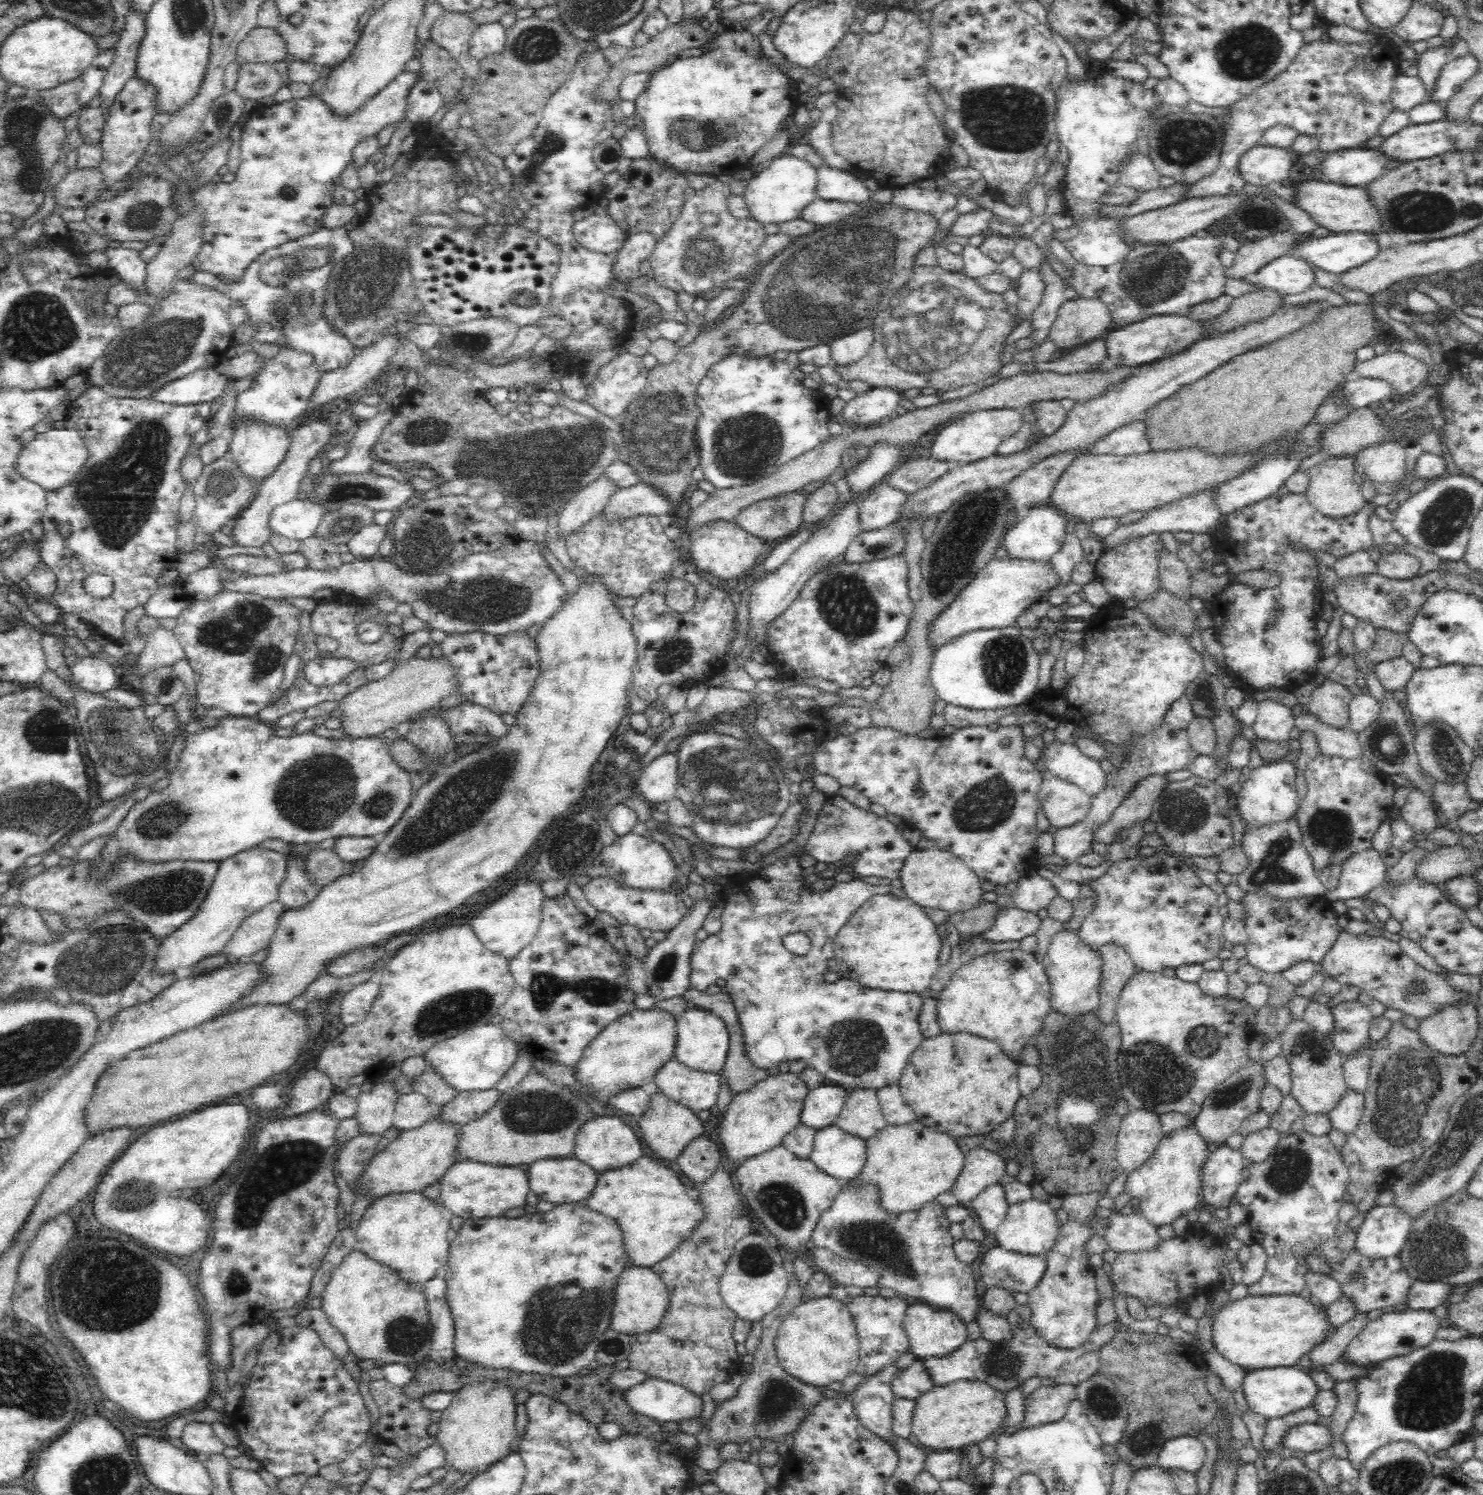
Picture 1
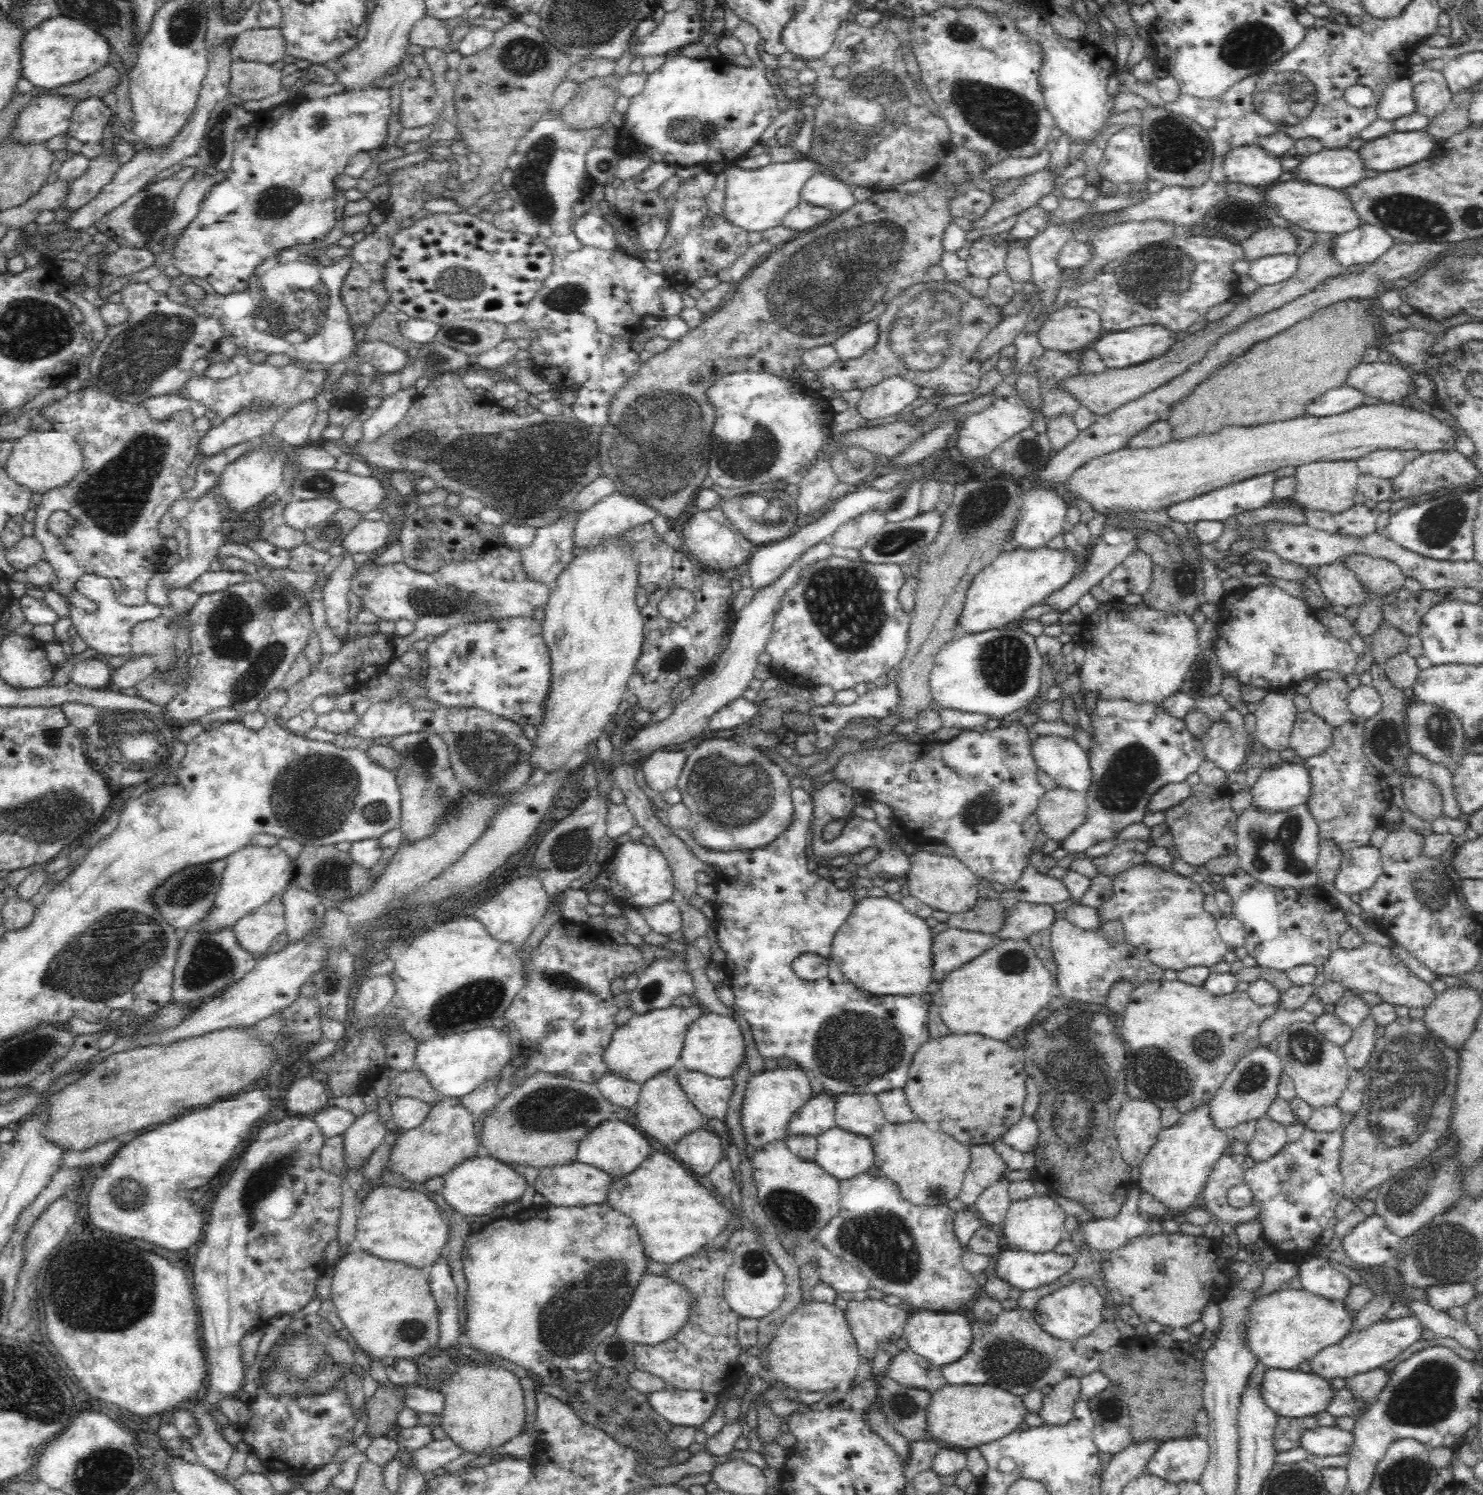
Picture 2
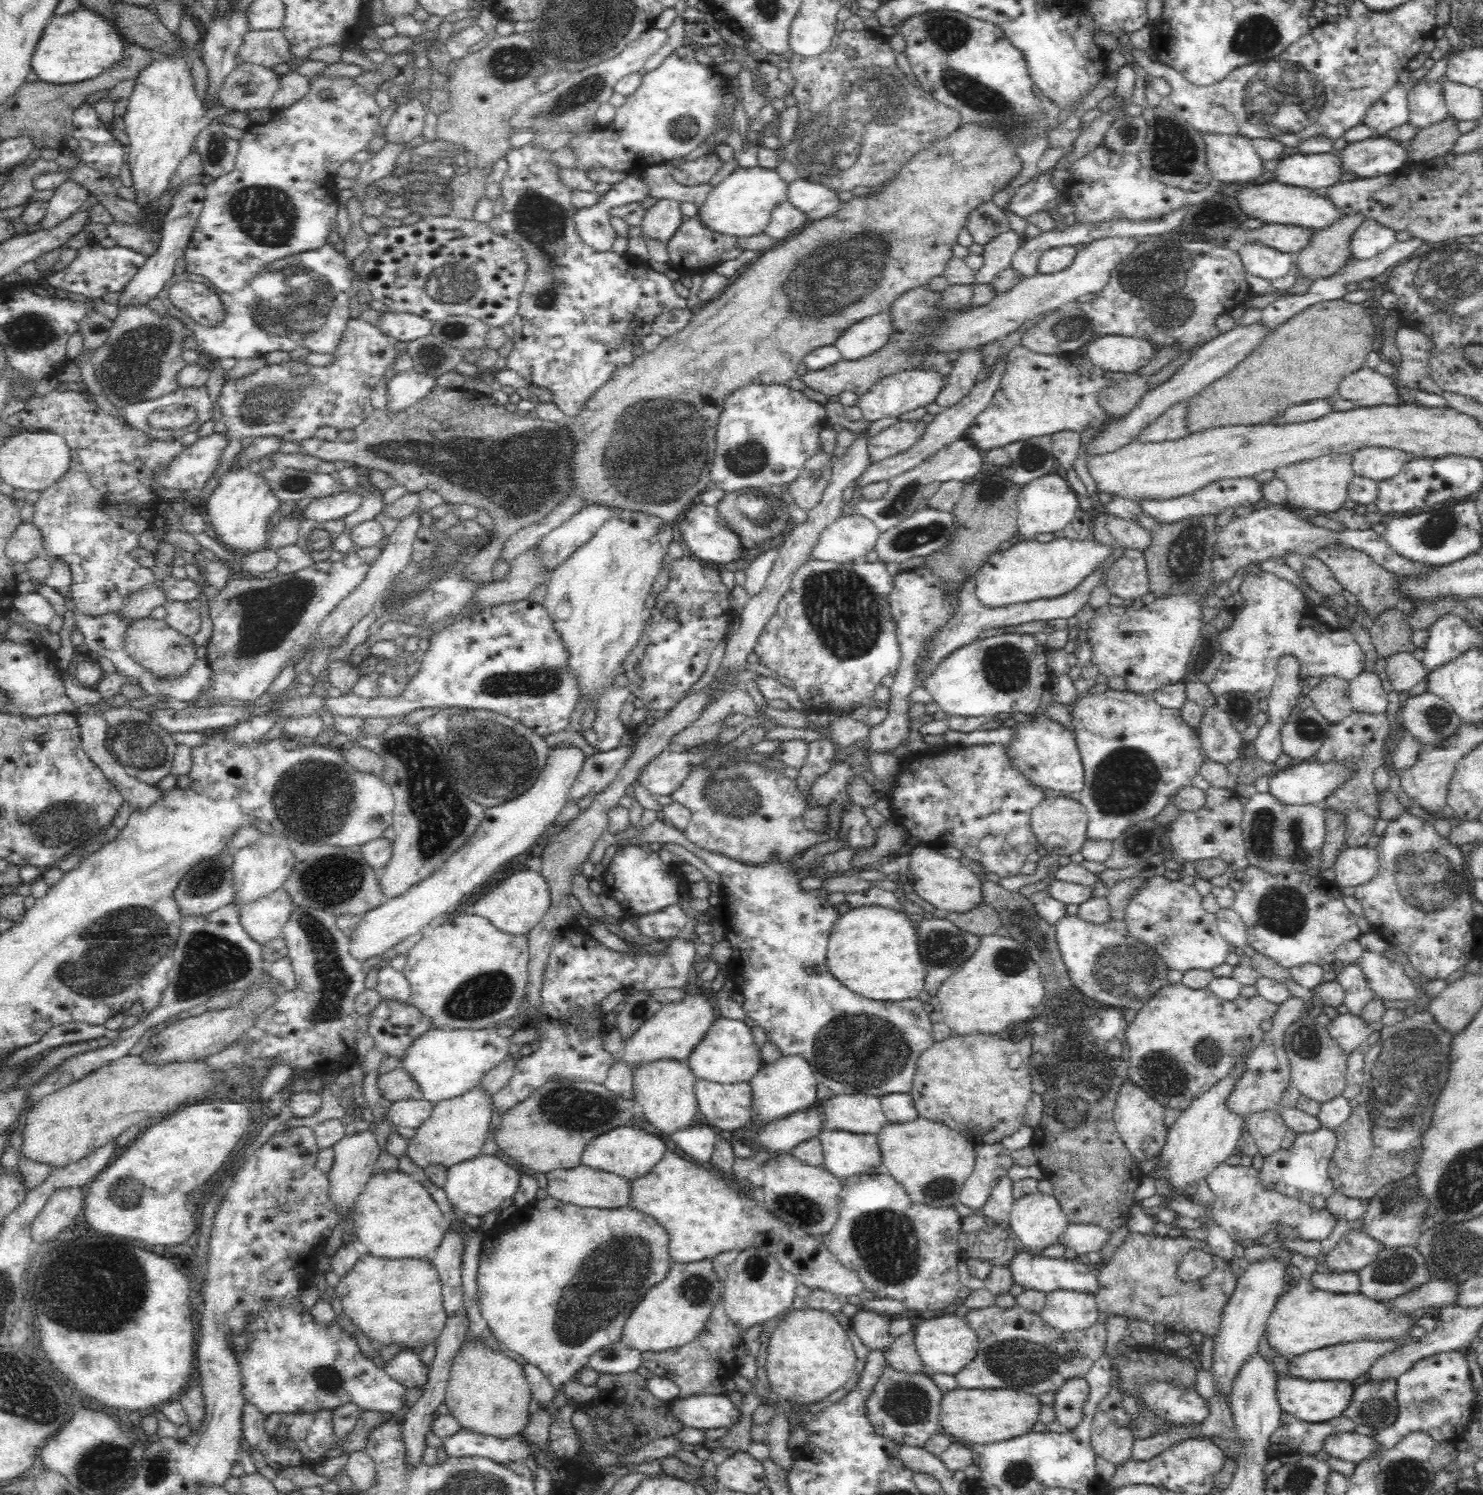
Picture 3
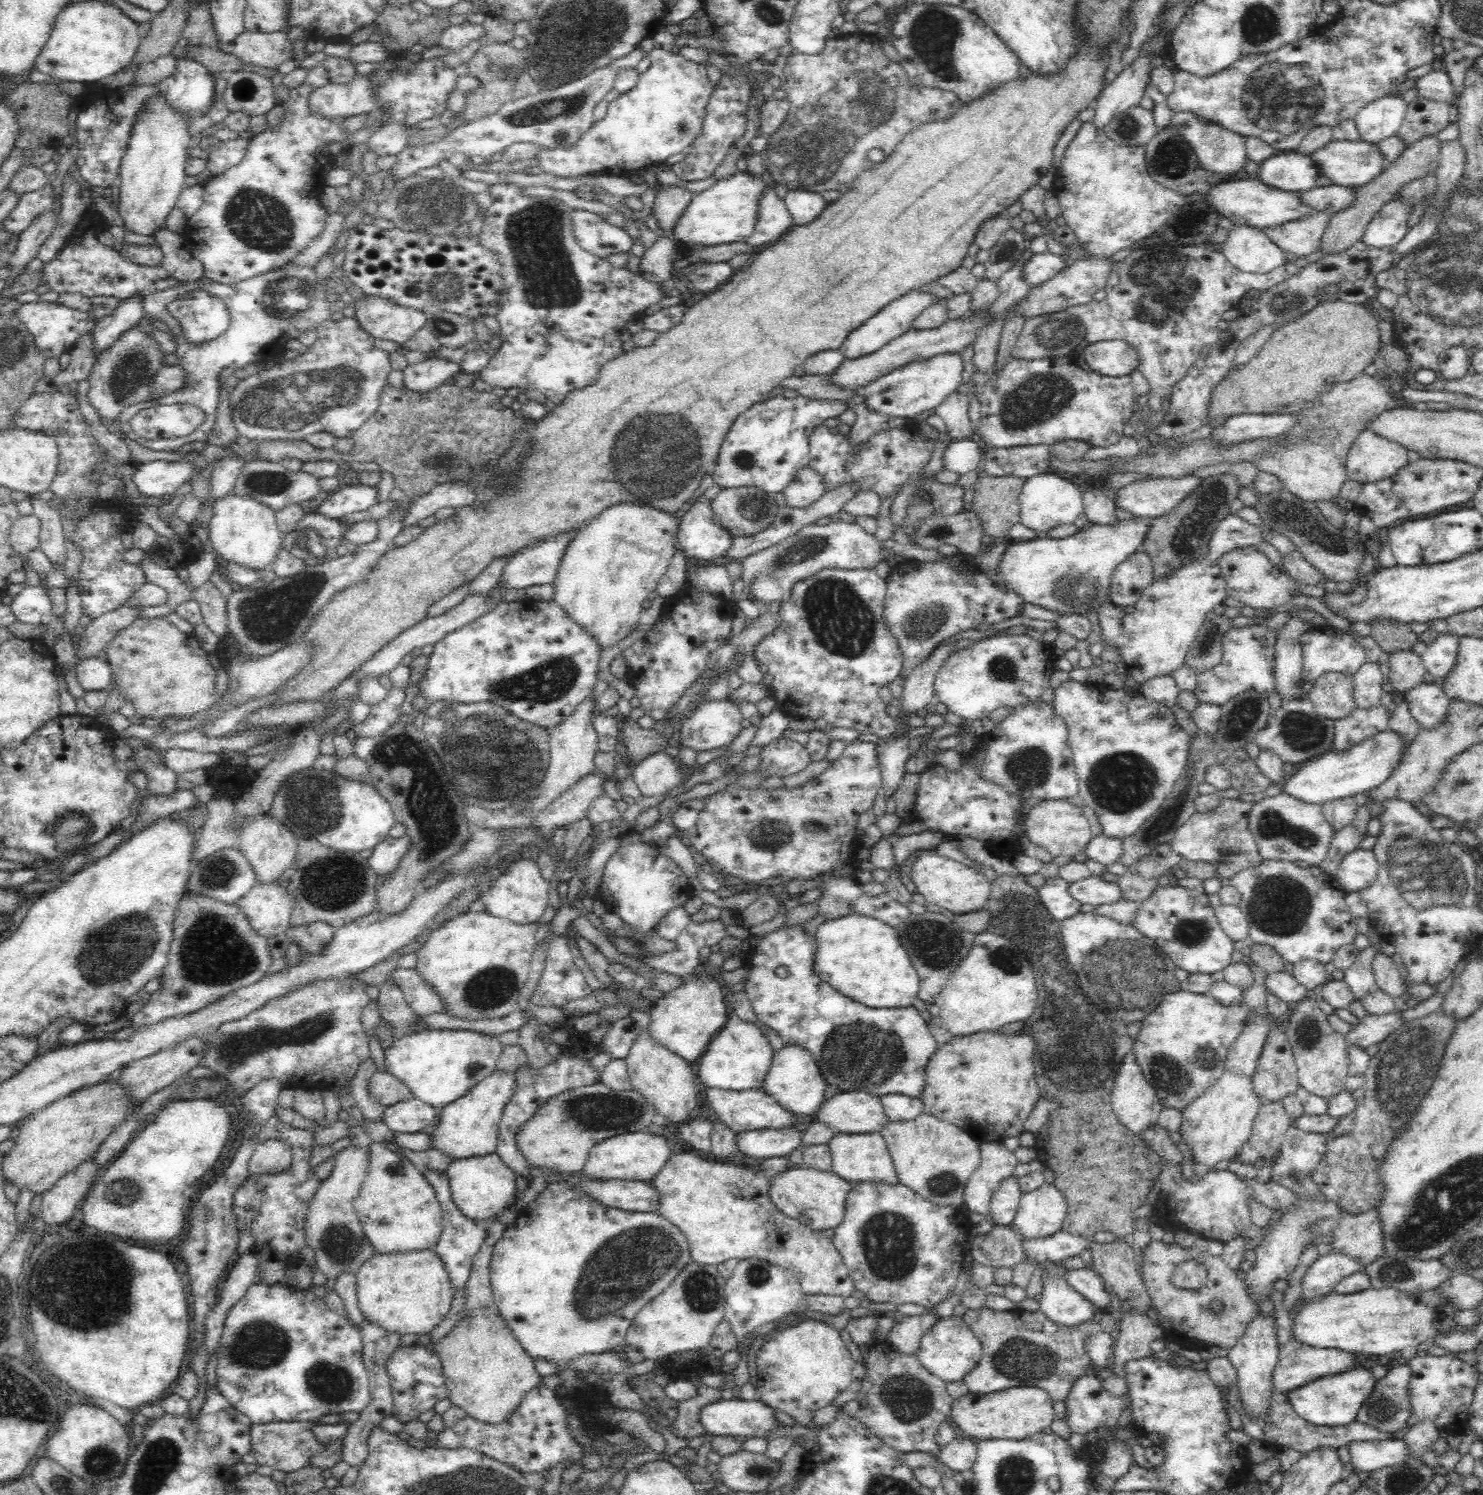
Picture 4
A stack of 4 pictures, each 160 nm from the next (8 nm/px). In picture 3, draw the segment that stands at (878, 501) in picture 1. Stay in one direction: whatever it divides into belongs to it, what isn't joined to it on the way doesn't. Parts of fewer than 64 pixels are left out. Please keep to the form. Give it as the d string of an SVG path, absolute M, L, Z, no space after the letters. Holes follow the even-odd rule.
M861 514L840 516L820 533L811 558L838 564L861 560L874 548L879 534L878 527Z

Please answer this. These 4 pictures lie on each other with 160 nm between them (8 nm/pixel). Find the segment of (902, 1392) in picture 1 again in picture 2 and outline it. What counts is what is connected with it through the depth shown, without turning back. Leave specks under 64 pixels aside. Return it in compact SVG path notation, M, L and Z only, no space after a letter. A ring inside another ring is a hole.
M910 1347L897 1352L895 1358L890 1361L886 1377L901 1386L928 1392L938 1390L947 1384L940 1366L917 1355Z

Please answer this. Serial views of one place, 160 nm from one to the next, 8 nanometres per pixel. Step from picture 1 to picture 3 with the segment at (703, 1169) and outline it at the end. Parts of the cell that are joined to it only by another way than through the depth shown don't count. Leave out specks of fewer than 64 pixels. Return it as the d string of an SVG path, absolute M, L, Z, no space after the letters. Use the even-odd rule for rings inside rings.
M694 1126L690 1129L674 1132L670 1138L684 1151L687 1158L708 1167L720 1133L711 1126Z

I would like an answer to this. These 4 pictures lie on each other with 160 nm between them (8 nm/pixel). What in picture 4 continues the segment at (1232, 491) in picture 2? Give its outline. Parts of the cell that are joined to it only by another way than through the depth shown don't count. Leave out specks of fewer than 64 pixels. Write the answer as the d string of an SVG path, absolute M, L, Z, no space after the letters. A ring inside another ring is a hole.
M1193 474L1179 479L1139 479L1116 491L1115 504L1138 518L1152 520L1171 513L1200 483Z

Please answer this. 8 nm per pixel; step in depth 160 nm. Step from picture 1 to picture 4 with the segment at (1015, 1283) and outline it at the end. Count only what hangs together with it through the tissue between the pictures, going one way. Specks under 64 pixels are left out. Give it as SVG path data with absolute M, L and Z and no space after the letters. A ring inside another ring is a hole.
M1088 1266L1070 1270L1064 1268L1064 1279L1070 1287L1095 1304L1099 1311L1108 1310L1106 1306L1114 1300L1103 1278Z

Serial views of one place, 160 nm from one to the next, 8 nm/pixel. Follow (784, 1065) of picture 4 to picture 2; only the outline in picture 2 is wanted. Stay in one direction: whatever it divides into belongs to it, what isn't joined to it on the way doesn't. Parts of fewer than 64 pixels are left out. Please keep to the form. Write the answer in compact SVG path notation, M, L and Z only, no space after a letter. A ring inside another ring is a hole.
M777 1067L774 1070L765 1069L760 1074L753 1074L748 1079L743 1108L740 1112L741 1126L747 1145L758 1149L772 1142L783 1141L788 1135L788 1124L792 1116L803 1104L811 1100L813 1095L810 1075L798 1068Z

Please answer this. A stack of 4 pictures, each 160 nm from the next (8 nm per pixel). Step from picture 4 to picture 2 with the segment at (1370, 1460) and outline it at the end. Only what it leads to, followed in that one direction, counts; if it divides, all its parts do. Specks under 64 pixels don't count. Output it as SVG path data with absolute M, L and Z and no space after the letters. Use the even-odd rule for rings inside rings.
M1320 1426L1312 1430L1304 1430L1300 1436L1300 1446L1319 1459L1346 1454L1352 1442L1354 1442L1352 1431L1344 1431L1336 1426Z

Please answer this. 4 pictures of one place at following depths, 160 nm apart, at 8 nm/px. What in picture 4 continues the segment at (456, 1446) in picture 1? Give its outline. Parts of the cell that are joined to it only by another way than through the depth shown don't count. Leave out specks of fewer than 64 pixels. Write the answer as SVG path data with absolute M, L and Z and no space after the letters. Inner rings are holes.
M493 1307L475 1310L471 1317L458 1321L440 1342L431 1347L440 1357L447 1398L452 1406L464 1409L466 1415L478 1422L489 1425L506 1422L526 1393L541 1383L533 1358L522 1349Z

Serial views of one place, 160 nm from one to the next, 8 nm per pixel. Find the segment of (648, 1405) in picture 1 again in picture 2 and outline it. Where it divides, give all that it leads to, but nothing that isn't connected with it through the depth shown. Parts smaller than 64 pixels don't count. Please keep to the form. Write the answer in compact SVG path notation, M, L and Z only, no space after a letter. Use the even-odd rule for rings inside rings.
M665 1387L644 1393L652 1409L673 1425L700 1427L716 1408L715 1393Z

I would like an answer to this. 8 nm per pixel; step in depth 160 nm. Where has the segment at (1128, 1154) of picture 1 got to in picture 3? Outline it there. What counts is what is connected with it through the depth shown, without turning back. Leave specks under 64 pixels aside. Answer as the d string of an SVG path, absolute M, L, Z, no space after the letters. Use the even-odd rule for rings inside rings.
M1128 1079L1121 1084L1116 1110L1113 1110L1113 1122L1116 1122L1116 1131L1135 1162L1150 1161L1162 1151L1168 1133L1164 1112L1165 1107L1148 1096L1140 1086Z

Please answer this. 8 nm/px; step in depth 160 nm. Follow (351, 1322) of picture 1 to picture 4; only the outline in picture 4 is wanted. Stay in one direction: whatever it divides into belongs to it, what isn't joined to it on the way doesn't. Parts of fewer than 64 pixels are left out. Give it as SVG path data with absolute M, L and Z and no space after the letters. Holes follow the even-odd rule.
M431 1249L379 1254L368 1258L356 1272L356 1297L364 1324L374 1323L386 1333L416 1334L425 1339L450 1310L454 1289L440 1257Z

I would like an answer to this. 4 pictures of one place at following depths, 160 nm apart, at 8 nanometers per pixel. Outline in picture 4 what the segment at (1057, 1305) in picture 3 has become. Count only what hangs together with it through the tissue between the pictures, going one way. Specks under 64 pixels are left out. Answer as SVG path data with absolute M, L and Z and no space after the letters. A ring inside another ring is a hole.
M1062 1263L1049 1265L1041 1276L1043 1281L1039 1309L1057 1325L1076 1326L1094 1318L1095 1304L1074 1290L1064 1279Z

